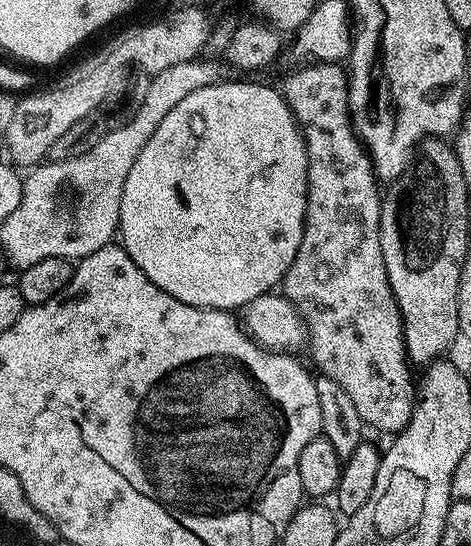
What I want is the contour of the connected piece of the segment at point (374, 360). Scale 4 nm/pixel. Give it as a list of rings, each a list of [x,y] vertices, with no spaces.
[[[313,62],[306,68],[301,68],[298,72],[293,72],[286,78],[282,84],[279,84],[279,93],[288,106],[293,121],[301,134],[301,139],[305,144],[305,158],[307,168],[307,190],[305,191],[305,225],[303,226],[303,238],[299,242],[299,250],[295,254],[295,262],[287,270],[283,281],[283,295],[289,301],[289,307],[299,317],[303,325],[304,335],[307,337],[307,348],[313,355],[313,360],[317,363],[317,368],[321,371],[320,375],[326,380],[334,380],[346,394],[355,402],[355,410],[359,410],[359,418],[362,425],[378,428],[381,432],[390,432],[396,434],[402,432],[413,418],[415,411],[415,376],[413,380],[414,369],[411,367],[409,350],[405,346],[405,323],[401,320],[401,311],[397,305],[397,300],[393,296],[392,286],[389,285],[389,274],[385,265],[385,255],[381,245],[381,202],[382,193],[377,193],[377,184],[379,178],[375,173],[375,164],[371,159],[370,153],[362,144],[357,136],[353,133],[353,126],[349,118],[349,88],[345,78],[345,72],[339,68],[335,62]]]

